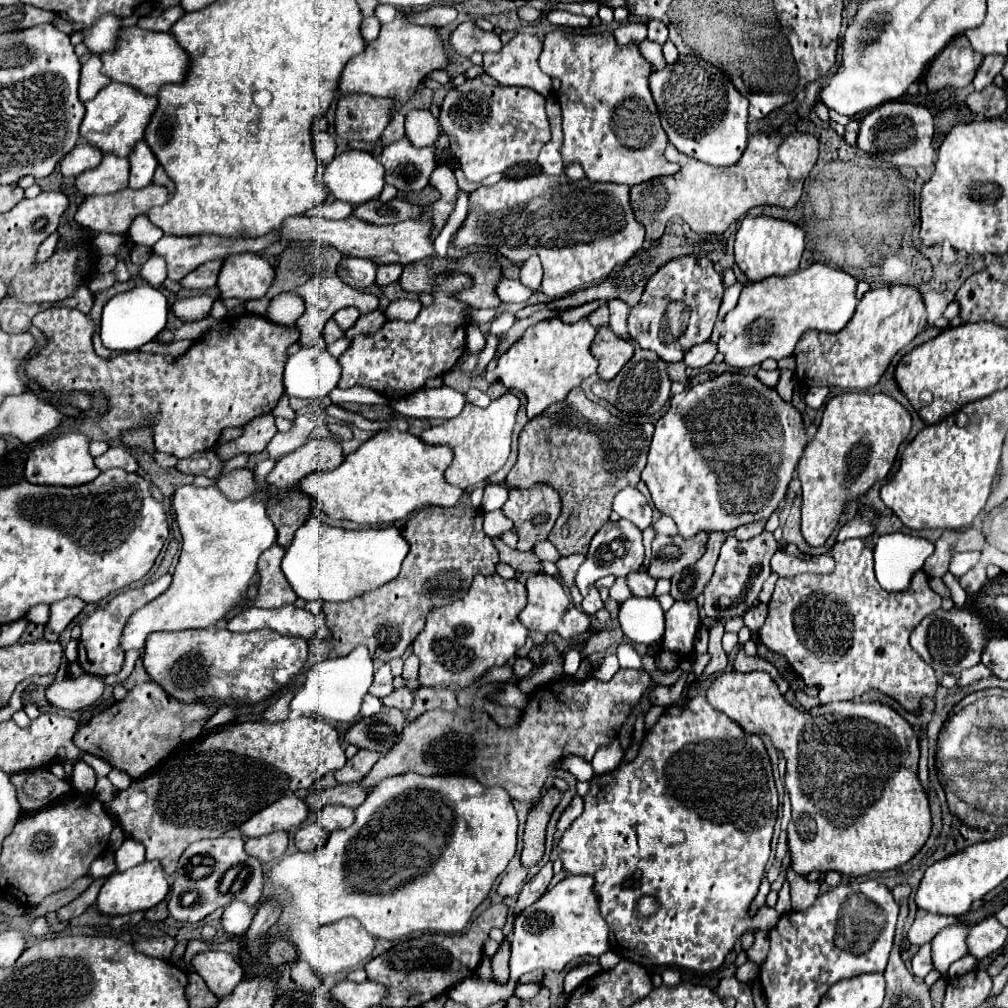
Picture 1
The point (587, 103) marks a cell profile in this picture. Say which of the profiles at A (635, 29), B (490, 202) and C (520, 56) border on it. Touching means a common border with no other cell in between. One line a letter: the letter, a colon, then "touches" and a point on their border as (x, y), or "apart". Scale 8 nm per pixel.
A: touches (619, 43)
B: touches (607, 182)
C: touches (539, 65)

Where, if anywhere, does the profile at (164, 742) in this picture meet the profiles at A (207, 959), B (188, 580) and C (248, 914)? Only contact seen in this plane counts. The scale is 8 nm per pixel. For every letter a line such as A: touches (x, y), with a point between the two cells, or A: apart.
A: apart
B: apart
C: apart

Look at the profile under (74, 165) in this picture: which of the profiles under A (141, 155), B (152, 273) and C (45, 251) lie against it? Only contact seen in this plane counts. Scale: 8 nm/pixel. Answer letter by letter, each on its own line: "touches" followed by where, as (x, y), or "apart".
A: apart
B: apart
C: apart

